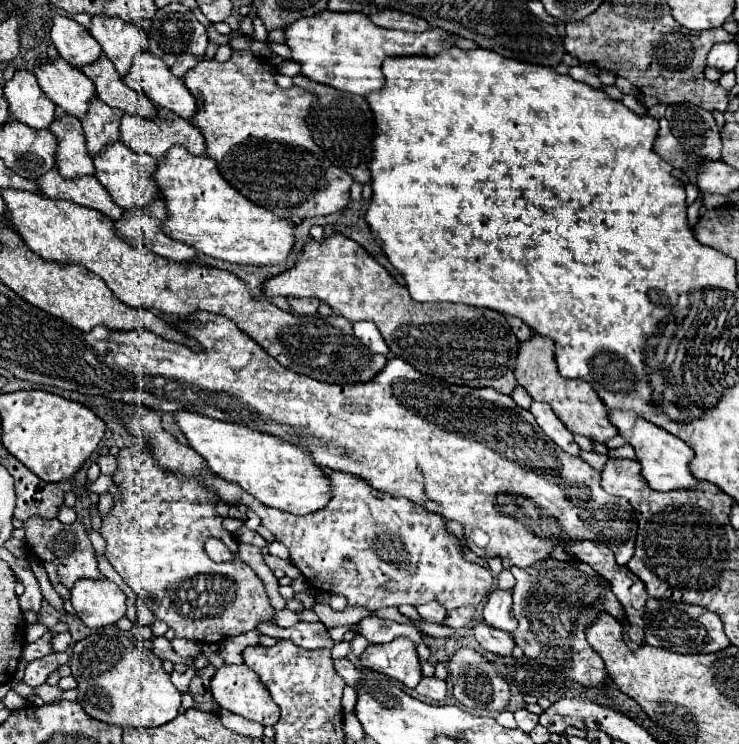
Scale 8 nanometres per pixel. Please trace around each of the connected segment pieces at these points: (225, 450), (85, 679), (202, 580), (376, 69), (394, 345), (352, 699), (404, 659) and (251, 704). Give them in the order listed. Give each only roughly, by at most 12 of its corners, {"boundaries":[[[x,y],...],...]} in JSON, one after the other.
{"boundaries":[[[173,416],[215,474],[297,516],[333,496],[311,454],[273,434]],[[117,626],[79,640],[79,704],[119,728],[155,728],[181,694],[159,656]],[[121,448],[105,556],[179,638],[269,622],[217,498]],[[363,12],[285,28],[301,74],[367,96],[389,56],[439,54],[449,32],[377,28]],[[343,234],[307,240],[263,294],[377,324],[393,356],[511,394],[503,314],[415,302]],[[346,686],[342,707],[345,713],[355,709],[357,693]],[[415,642],[371,644],[359,660],[415,688],[423,678]],[[245,664],[221,666],[211,694],[221,708],[273,726],[269,690]]]}

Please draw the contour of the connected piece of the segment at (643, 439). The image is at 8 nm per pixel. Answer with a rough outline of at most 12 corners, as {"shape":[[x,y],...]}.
{"shape":[[633,412],[609,420],[651,490],[691,490],[693,450]]}

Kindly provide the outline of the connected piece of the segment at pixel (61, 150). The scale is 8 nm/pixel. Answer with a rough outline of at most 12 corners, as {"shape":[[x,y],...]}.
{"shape":[[55,118],[57,170],[65,178],[93,174],[79,118]]}

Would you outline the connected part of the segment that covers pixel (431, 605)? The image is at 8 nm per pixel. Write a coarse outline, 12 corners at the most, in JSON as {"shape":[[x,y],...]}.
{"shape":[[437,602],[415,606],[427,622],[441,624],[445,608]]}

